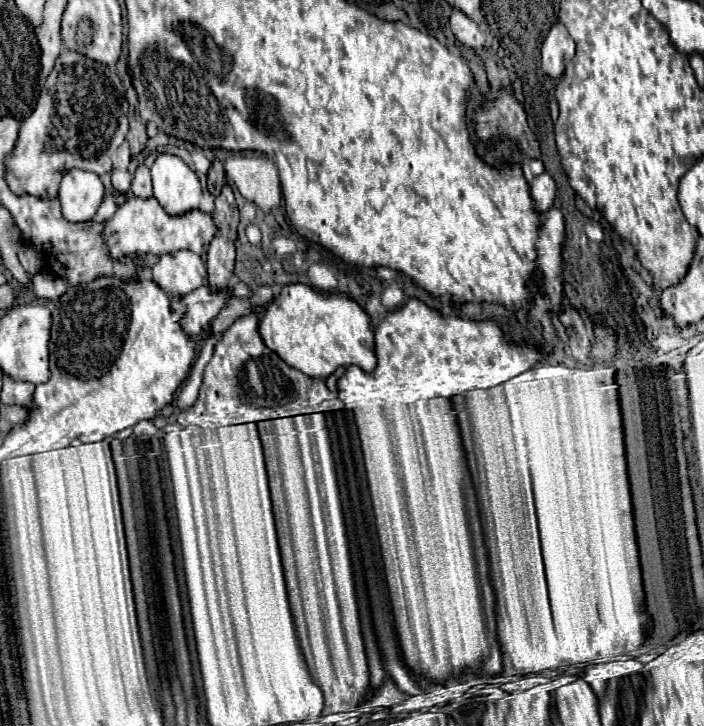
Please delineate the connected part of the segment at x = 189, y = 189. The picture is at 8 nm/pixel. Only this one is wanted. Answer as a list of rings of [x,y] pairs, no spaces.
[[[158,154],[150,170],[154,198],[168,214],[176,216],[200,206],[200,180],[182,158],[174,154]]]

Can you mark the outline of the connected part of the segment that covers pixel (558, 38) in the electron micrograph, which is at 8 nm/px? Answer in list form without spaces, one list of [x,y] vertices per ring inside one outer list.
[[[554,24],[542,44],[542,70],[552,78],[560,78],[572,56],[574,40],[562,24]]]

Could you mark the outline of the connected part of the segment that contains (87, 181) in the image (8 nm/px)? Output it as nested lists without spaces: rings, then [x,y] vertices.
[[[72,168],[62,176],[58,196],[62,202],[64,218],[70,222],[84,222],[94,218],[104,198],[104,186],[98,174]]]

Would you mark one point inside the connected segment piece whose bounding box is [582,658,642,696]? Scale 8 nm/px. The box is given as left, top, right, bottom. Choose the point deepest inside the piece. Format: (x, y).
(597, 676)

